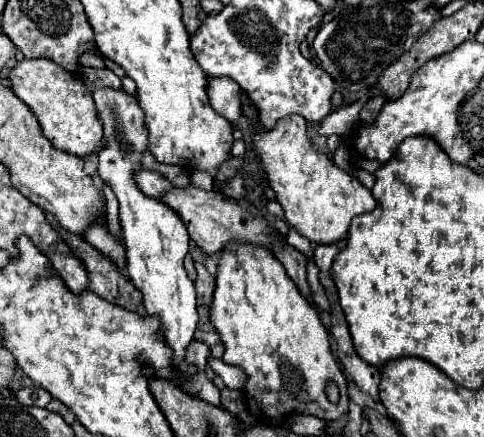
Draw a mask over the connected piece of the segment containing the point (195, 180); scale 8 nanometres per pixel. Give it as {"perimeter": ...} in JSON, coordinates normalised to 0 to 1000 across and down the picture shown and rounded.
{"perimeter":[[[407,391],[403,400],[395,396],[395,423],[407,423],[415,432],[440,432],[440,410],[432,396],[419,396],[419,391]]]}

